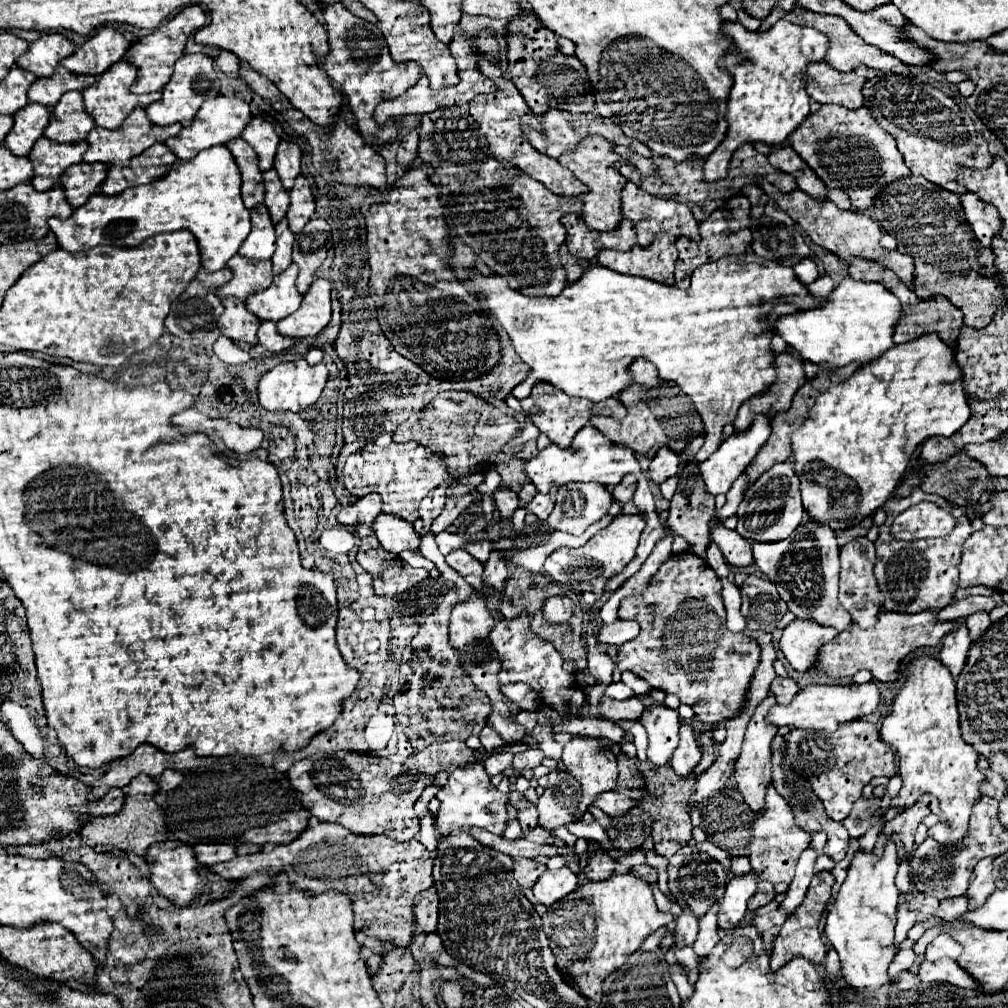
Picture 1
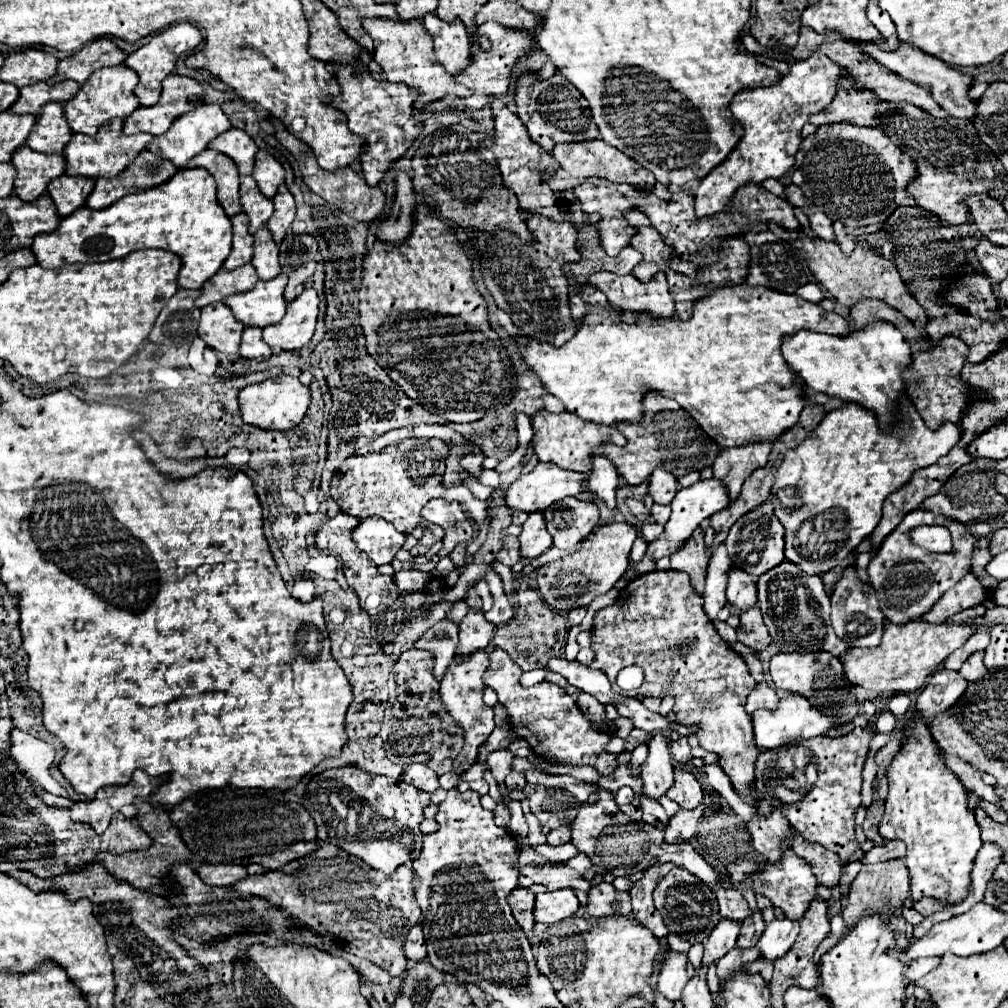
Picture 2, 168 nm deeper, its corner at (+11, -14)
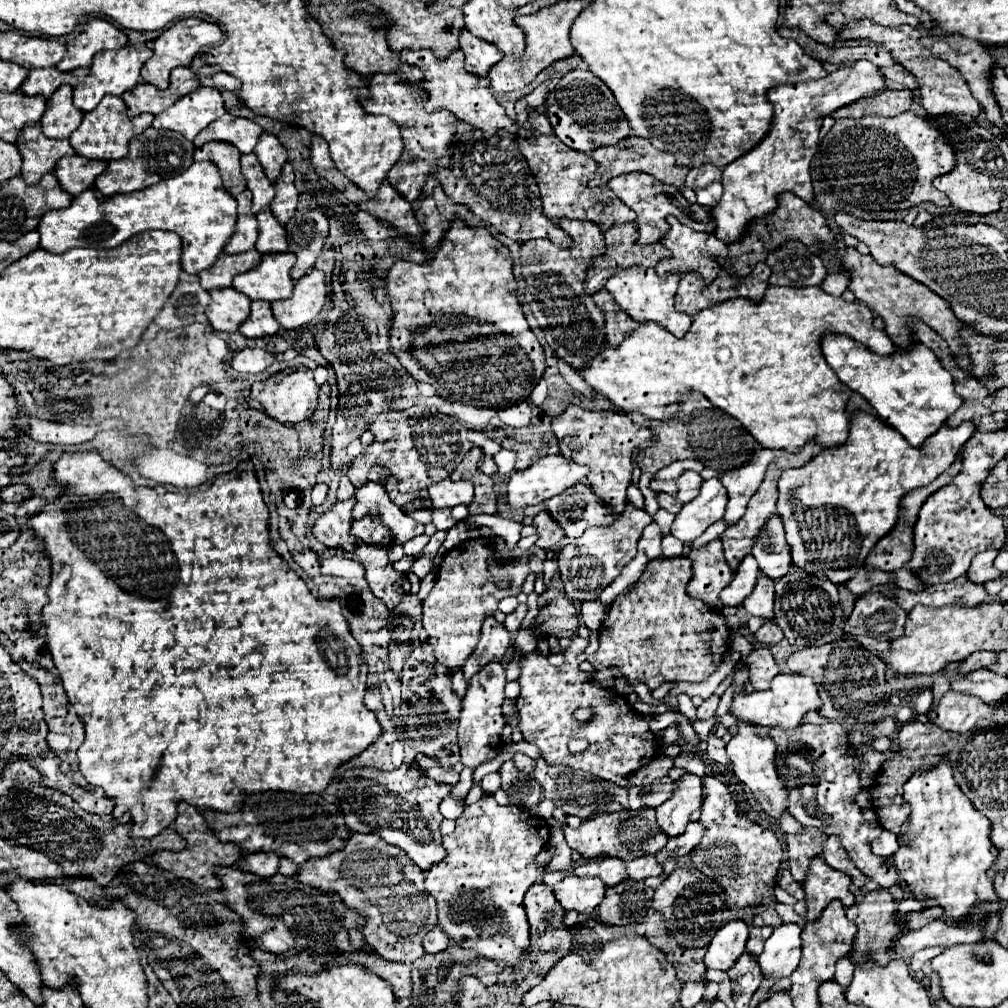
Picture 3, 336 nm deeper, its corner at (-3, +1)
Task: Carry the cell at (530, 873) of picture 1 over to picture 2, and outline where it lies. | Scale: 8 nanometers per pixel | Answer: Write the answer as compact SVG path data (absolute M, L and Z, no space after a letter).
M514 888L508 894L508 904L512 906L512 914L518 920L518 924L528 932L534 926L532 910L534 910L534 892L530 888Z

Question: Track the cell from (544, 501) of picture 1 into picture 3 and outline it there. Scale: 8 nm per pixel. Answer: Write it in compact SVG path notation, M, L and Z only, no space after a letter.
M546 511L538 513L532 523L534 523L536 533L538 533L536 545L540 549L550 549L550 547L554 547L564 537L564 531L560 529L560 525Z

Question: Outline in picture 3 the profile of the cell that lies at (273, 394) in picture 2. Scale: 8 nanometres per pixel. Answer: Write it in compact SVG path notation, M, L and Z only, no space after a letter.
M298 369L292 373L278 373L262 383L254 383L252 393L250 393L250 401L256 403L262 413L266 413L268 417L272 417L280 423L300 423L300 421L310 419L310 415L314 413L318 391L320 391L320 387L316 385L312 371Z

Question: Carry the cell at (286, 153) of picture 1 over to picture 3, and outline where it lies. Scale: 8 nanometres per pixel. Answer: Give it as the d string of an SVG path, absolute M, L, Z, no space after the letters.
M262 133L254 153L256 153L266 177L270 181L276 181L282 165L286 163L286 149L280 145L280 141L270 133Z

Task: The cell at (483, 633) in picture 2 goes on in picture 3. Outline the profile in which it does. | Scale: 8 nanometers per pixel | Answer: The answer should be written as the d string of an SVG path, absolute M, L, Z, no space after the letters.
M488 617L482 627L482 639L478 643L478 649L462 667L464 679L470 681L484 665L492 661L502 661L508 647L510 647L510 633L506 631L504 625L496 623L494 617Z

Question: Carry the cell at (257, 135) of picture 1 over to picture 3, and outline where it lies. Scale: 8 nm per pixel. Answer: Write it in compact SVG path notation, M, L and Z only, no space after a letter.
M224 113L224 117L218 117L216 121L212 121L212 125L208 125L204 131L196 135L194 145L198 147L208 141L224 141L234 145L240 153L252 153L260 135L262 127L256 125L254 121Z

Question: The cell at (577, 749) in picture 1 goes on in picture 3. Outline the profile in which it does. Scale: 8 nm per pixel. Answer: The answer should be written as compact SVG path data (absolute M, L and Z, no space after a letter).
M650 809L640 811L640 813L632 813L632 811L622 811L622 813L612 813L612 815L604 813L604 815L596 815L596 819L584 821L578 829L566 827L564 837L570 849L578 851L582 859L598 859L606 855L606 857L632 861L644 855L656 855L668 843L668 837L664 833L658 833L660 829L656 827L654 819L656 815Z

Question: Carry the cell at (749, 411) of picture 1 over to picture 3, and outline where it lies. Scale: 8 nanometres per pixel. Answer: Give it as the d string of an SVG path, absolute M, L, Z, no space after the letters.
M756 449L756 453L752 455L748 465L722 475L720 481L728 491L728 505L726 505L726 513L724 513L726 525L734 525L740 521L750 497L758 491L758 487L764 479L766 467L772 461L774 461L772 449Z

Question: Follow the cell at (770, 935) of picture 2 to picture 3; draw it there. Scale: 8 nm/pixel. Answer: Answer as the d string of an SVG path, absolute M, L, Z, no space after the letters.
M786 923L774 929L764 945L762 955L758 957L758 965L764 977L770 977L776 983L796 971L800 961L800 933L802 929L794 923Z

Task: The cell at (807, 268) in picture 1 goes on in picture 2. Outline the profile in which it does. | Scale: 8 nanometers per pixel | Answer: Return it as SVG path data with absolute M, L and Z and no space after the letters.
M804 284L802 288L798 288L796 296L804 298L808 302L818 302L818 300L824 298L824 292L822 292L822 288L818 284Z

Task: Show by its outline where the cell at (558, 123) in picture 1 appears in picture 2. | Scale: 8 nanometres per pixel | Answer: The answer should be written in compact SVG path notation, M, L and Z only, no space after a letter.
M600 138L580 142L580 144L556 144L550 150L550 154L558 160L558 170L546 172L546 184L554 190L572 190L574 186L582 184L582 180L586 180L590 176L608 178L612 182L626 182L626 184L632 184L632 186L638 186L638 188L648 188L648 190L652 190L658 184L652 172L648 172L636 160L622 154L620 150L616 150L614 146L606 144Z

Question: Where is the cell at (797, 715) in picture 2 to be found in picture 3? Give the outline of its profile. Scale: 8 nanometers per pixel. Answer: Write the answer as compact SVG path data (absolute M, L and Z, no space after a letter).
M778 673L770 687L766 691L752 691L748 693L744 687L736 687L732 695L732 705L730 705L730 715L742 721L750 721L756 725L766 725L766 727L784 727L784 729L796 729L800 727L802 717L808 711L816 711L822 705L818 693L816 693L816 683L812 677L804 675L784 675Z

